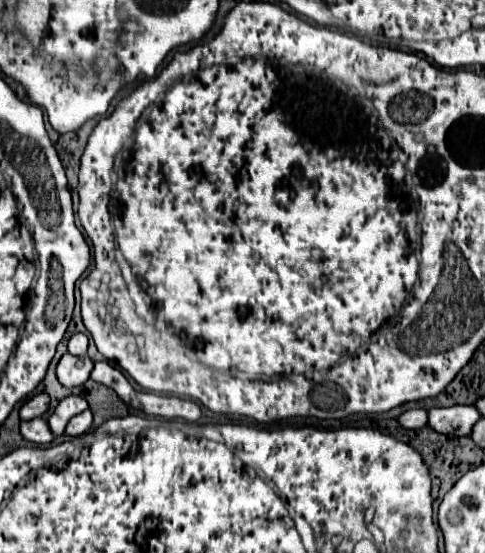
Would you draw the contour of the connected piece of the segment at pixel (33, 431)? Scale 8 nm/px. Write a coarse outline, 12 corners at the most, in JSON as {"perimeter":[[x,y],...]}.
{"perimeter":[[42,417],[22,421],[20,433],[36,445],[54,439]]}

